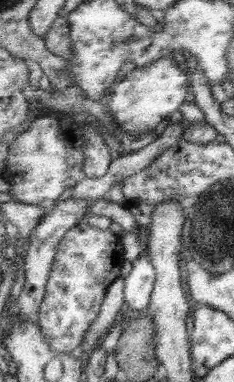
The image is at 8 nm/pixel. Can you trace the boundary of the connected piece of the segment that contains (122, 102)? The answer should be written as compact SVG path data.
M166 55L147 67L136 67L112 90L109 108L115 118L114 124L125 133L133 135L133 138L154 134L156 128L174 112L178 112L180 106L186 102L190 86L188 74L180 68L174 55Z

